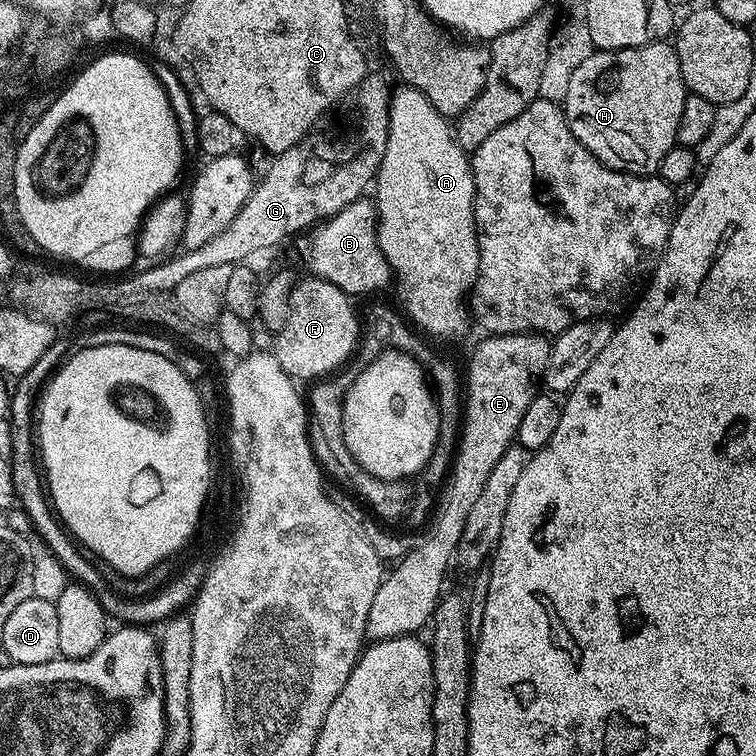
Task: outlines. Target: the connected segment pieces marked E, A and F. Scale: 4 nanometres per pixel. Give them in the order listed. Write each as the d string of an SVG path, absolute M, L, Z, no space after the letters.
M519 332L505 336L489 335L484 339L488 340L482 341L473 350L472 361L468 364L466 407L462 412L462 431L458 436L458 451L450 465L450 475L443 487L439 489L438 499L434 504L434 519L423 533L424 540L422 536L422 539L401 560L391 565L392 573L389 576L387 573L381 579L378 594L374 594L374 602L370 605L368 625L364 631L369 641L411 636L419 633L421 631L419 628L429 627L430 621L436 615L436 606L445 591L444 575L448 572L448 563L453 563L456 547L462 538L462 530L470 518L470 509L473 508L474 501L478 499L478 494L482 494L482 486L486 486L486 478L490 478L490 470L494 470L498 458L502 458L502 454L506 454L506 450L513 447L518 422L522 422L522 414L526 414L526 406L530 406L530 402L538 395L546 370L546 362L550 362L552 345L549 337L539 332Z
M400 86L400 89L392 92L386 150L382 154L380 169L376 172L374 192L375 188L376 241L394 277L394 288L396 284L396 292L404 303L403 311L407 319L421 333L429 332L444 340L458 339L470 325L466 301L478 274L474 214L476 187L469 153L460 149L453 125L441 112L434 110L430 98L426 98L426 94L417 88Z
M306 276L293 285L290 298L290 314L287 316L286 326L277 333L274 355L276 360L293 379L302 380L310 378L316 380L337 371L346 364L355 353L359 343L360 320L356 316L352 304L353 301L340 287L334 286L329 280L320 277Z

